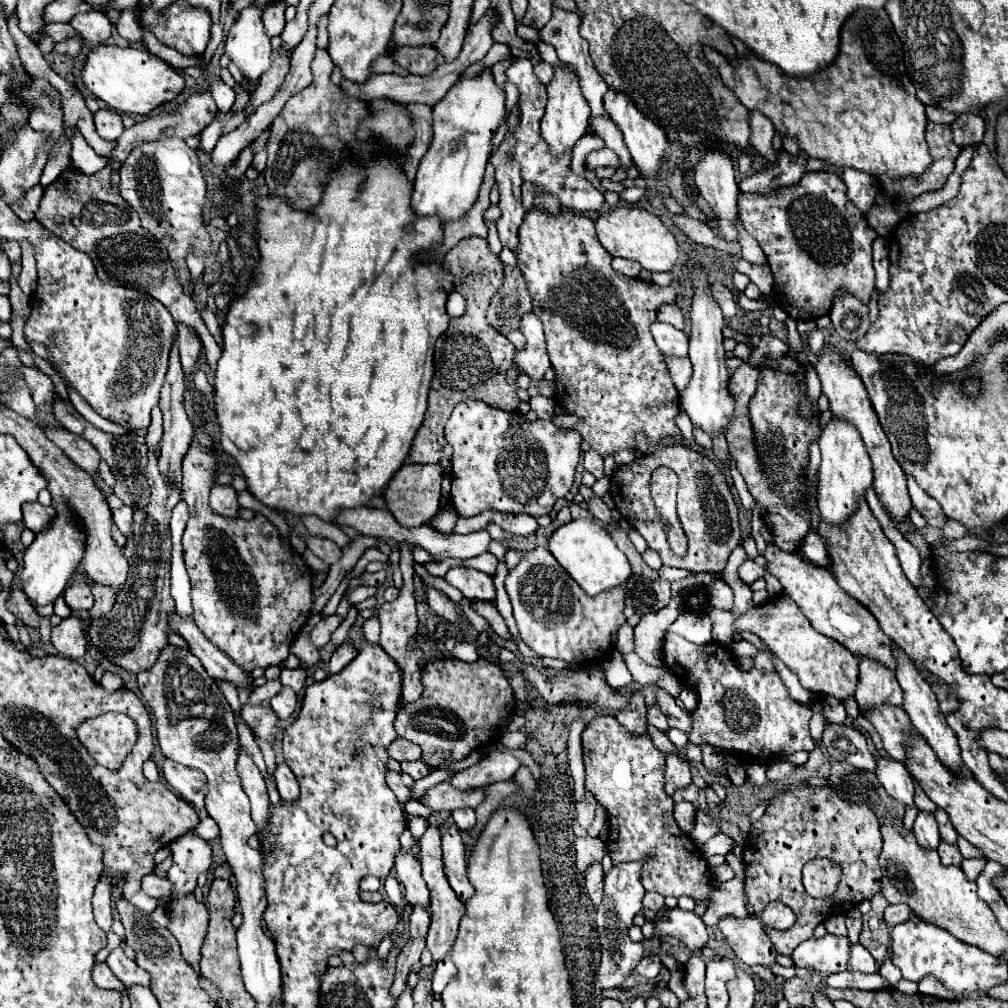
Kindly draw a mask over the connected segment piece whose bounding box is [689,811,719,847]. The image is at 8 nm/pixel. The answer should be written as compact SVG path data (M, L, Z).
M697 811L697 817L695 817L695 829L689 833L691 841L701 847L703 843L707 843L715 833L719 831L719 825L707 815L707 813L701 813Z

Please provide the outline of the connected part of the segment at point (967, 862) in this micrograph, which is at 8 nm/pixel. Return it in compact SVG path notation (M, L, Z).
M984 857L970 858L963 860L961 868L969 880L975 881L984 869L985 864L986 860Z

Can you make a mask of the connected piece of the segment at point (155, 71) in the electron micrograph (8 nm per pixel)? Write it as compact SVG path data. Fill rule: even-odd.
M113 43L95 45L85 59L81 79L85 87L97 95L109 109L127 115L149 115L161 103L173 101L185 87L183 77L149 49L119 47Z

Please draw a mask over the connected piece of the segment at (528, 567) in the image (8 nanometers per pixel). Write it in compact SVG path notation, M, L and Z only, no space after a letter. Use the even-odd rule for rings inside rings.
M535 547L531 551L525 551L523 559L513 569L509 569L505 589L513 603L513 615L517 619L519 635L539 657L555 657L567 663L601 661L609 655L617 629L627 621L623 615L625 591L621 587L609 589L607 593L601 593L597 597L587 597L583 589L569 577L569 573L557 563L547 547Z

